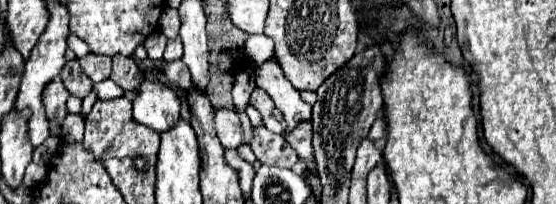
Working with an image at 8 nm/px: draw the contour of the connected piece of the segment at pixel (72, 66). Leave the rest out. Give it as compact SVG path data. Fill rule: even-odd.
M73 59L73 61L67 61L63 71L61 71L61 79L67 87L67 91L75 97L85 97L91 89L93 89L93 81L83 73L81 65L79 65L79 59Z

